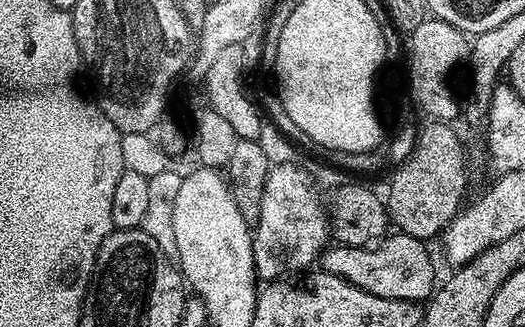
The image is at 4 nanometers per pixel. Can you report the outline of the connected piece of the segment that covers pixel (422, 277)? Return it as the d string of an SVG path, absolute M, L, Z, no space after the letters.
M400 232L387 236L377 247L334 243L323 249L320 269L321 272L336 275L372 295L380 295L396 303L402 303L402 301L422 303L433 294L436 288L434 261L430 258L426 245L427 242L423 238Z

